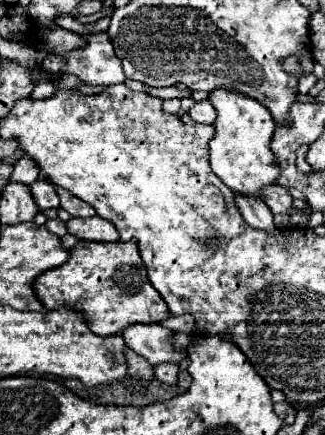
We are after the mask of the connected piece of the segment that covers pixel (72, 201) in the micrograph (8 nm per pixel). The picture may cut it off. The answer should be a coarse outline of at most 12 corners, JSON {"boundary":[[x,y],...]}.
{"boundary":[[58,190],[60,206],[72,216],[88,218],[96,214],[86,202]]}

